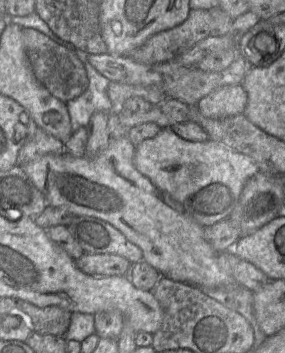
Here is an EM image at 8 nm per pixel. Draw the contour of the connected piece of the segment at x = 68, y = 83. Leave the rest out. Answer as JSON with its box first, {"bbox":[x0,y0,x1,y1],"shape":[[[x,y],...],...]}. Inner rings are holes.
{"bbox":[22,28,87,103],"shape":[[[23,28],[22,35],[25,52],[36,80],[54,97],[66,103],[79,97],[87,89],[87,72],[75,52],[32,28]]]}

